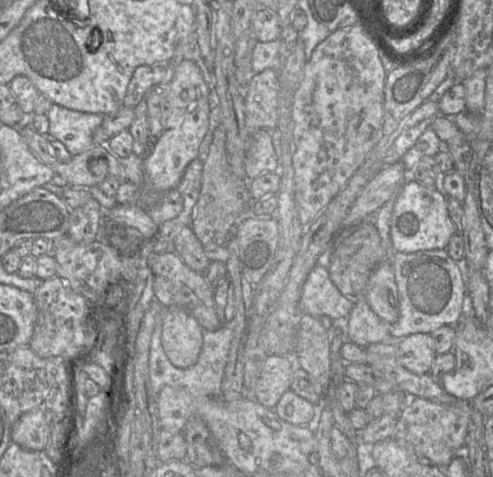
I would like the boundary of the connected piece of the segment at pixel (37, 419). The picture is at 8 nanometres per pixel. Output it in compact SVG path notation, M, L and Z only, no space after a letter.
M41 408L23 414L11 429L12 442L34 451L43 451L49 438L49 426Z

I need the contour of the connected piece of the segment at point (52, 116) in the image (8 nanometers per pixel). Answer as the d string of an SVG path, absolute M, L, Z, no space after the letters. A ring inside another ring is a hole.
M54 103L46 114L49 119L47 136L62 142L72 156L94 145L93 134L104 119L102 114L71 110Z

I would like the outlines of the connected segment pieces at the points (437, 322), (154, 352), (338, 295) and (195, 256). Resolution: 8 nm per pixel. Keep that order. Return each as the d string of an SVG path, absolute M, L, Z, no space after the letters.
M446 249L420 250L412 253L395 251L393 253L392 259L389 261L391 261L392 266L394 268L395 281L396 281L397 290L398 290L398 302L399 302L398 320L394 324L389 325L389 332L391 335L393 335L395 338L404 338L414 333L430 334L431 332L433 332L434 330L438 329L443 325L455 325L456 322L462 317L462 306L463 306L465 293L466 293L465 271L463 269L462 263L458 263L455 260L453 260L447 253Z
M162 306L162 312L157 317L150 340L149 370L146 387L148 402L157 402L159 393L166 386L185 388L192 393L200 393L208 396L220 396L221 380L232 343L232 330L225 324L222 324L215 331L203 328L202 347L196 362L187 368L177 368L169 361L161 342L163 309L164 306Z
M325 261L310 271L302 287L300 308L302 313L331 319L348 317L355 299L343 295L330 278Z
M184 226L174 237L175 252L185 264L196 272L203 273L211 260L191 226Z

